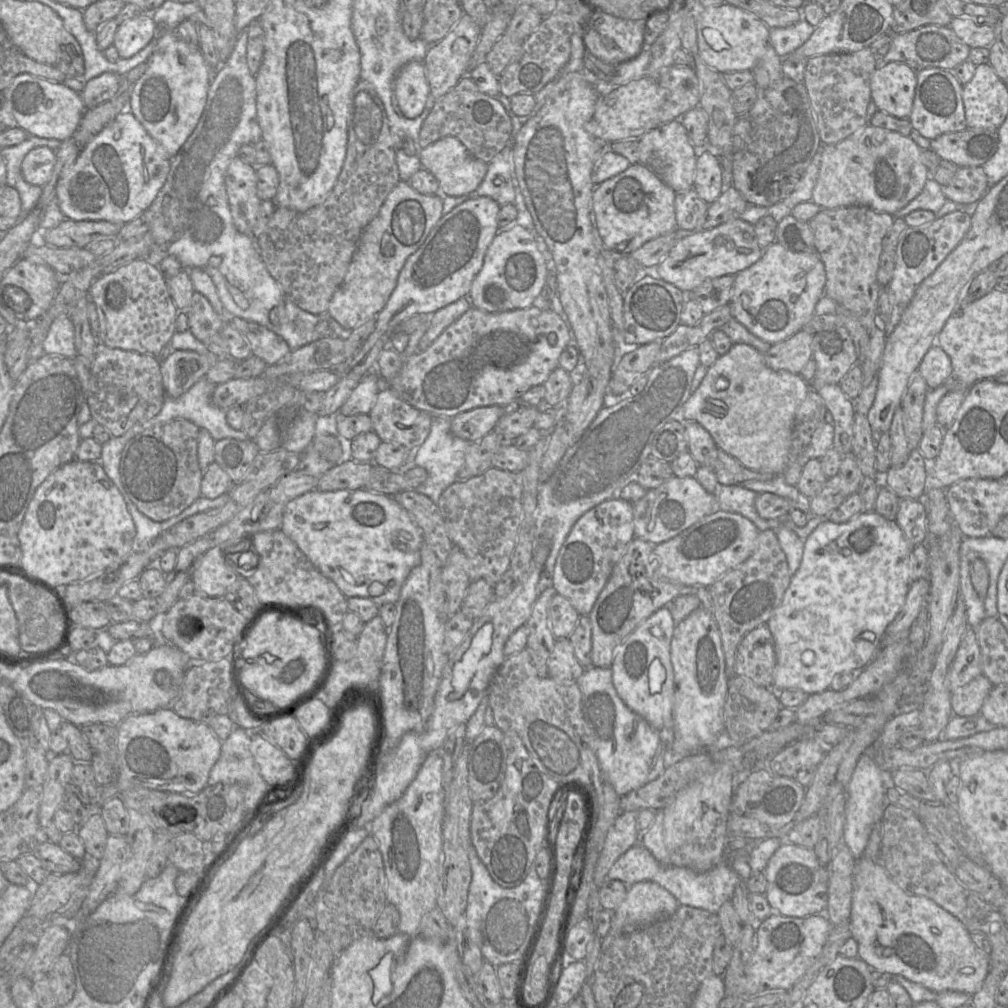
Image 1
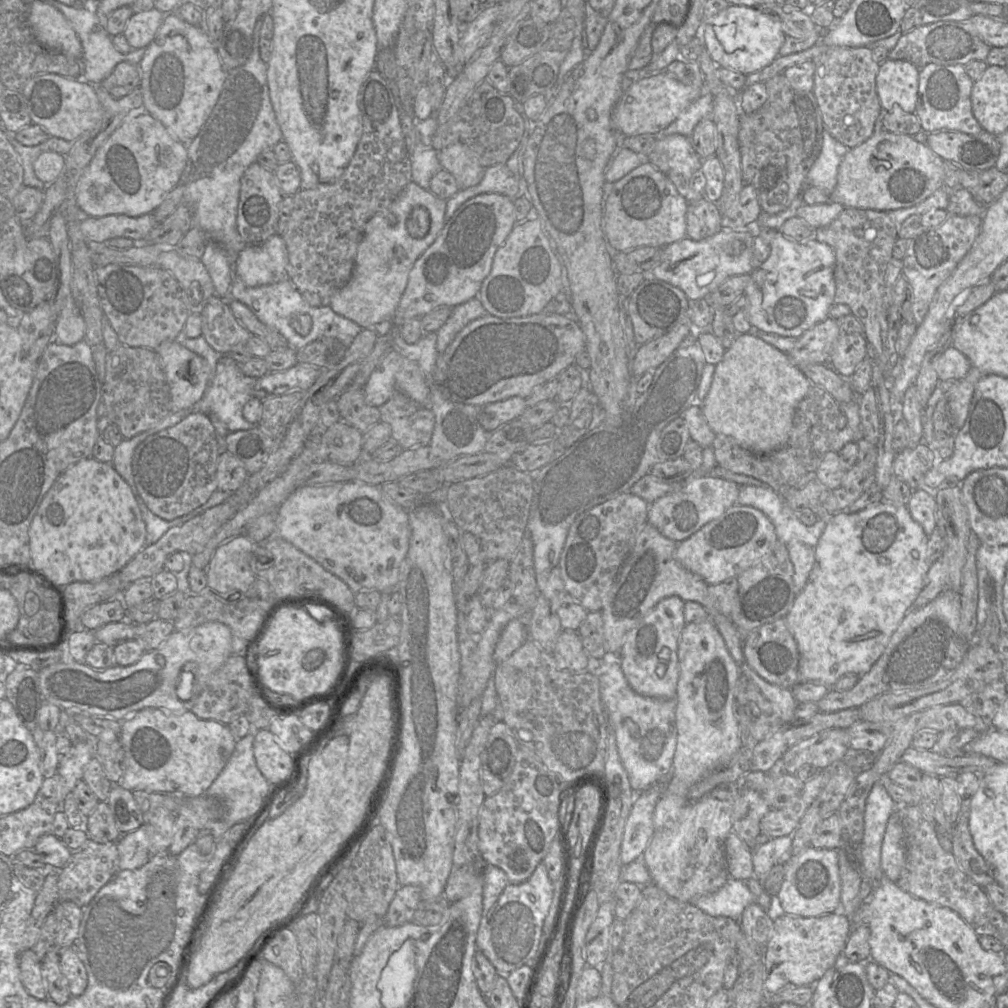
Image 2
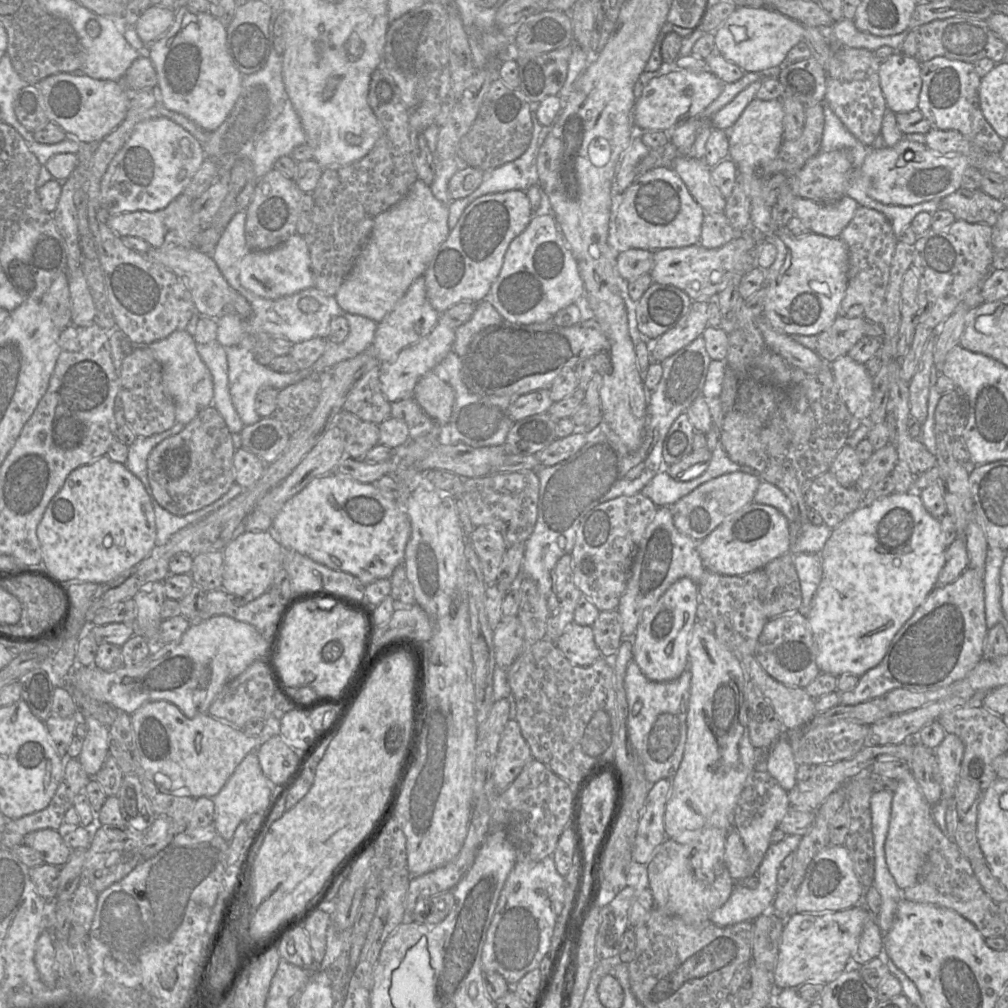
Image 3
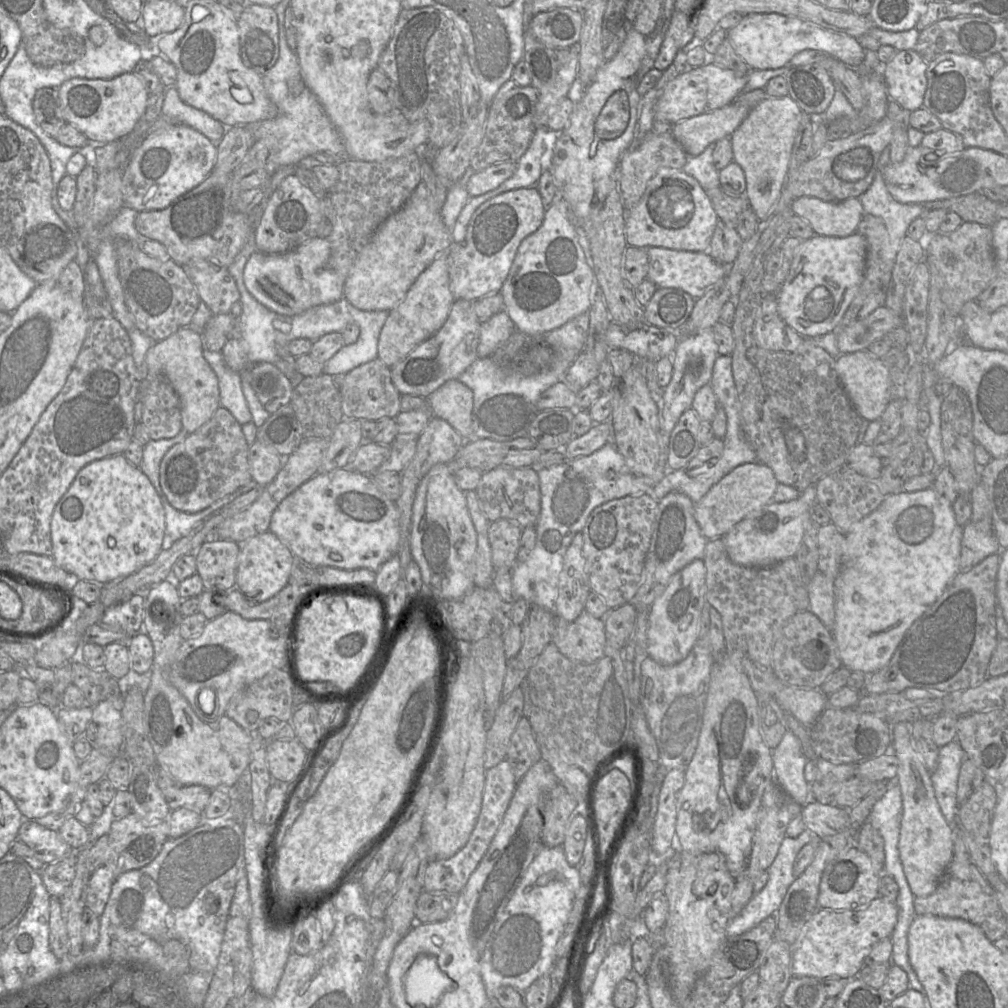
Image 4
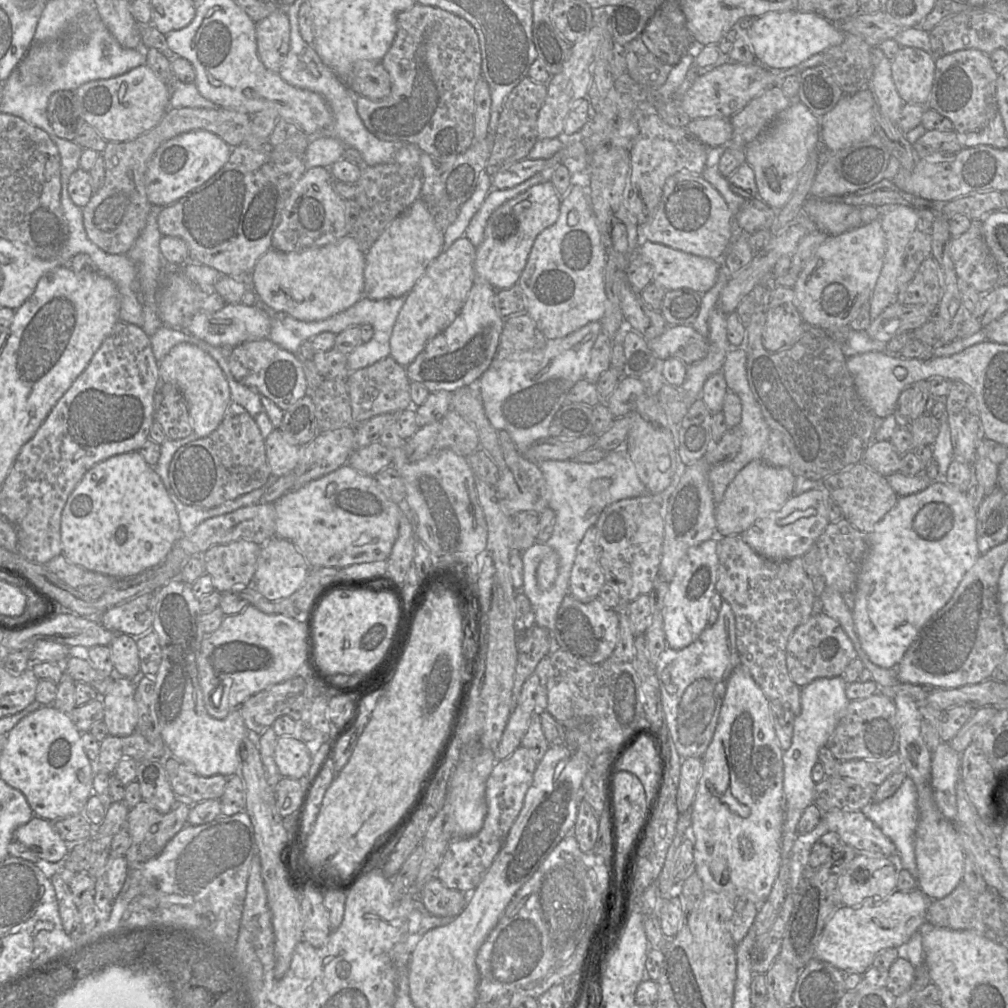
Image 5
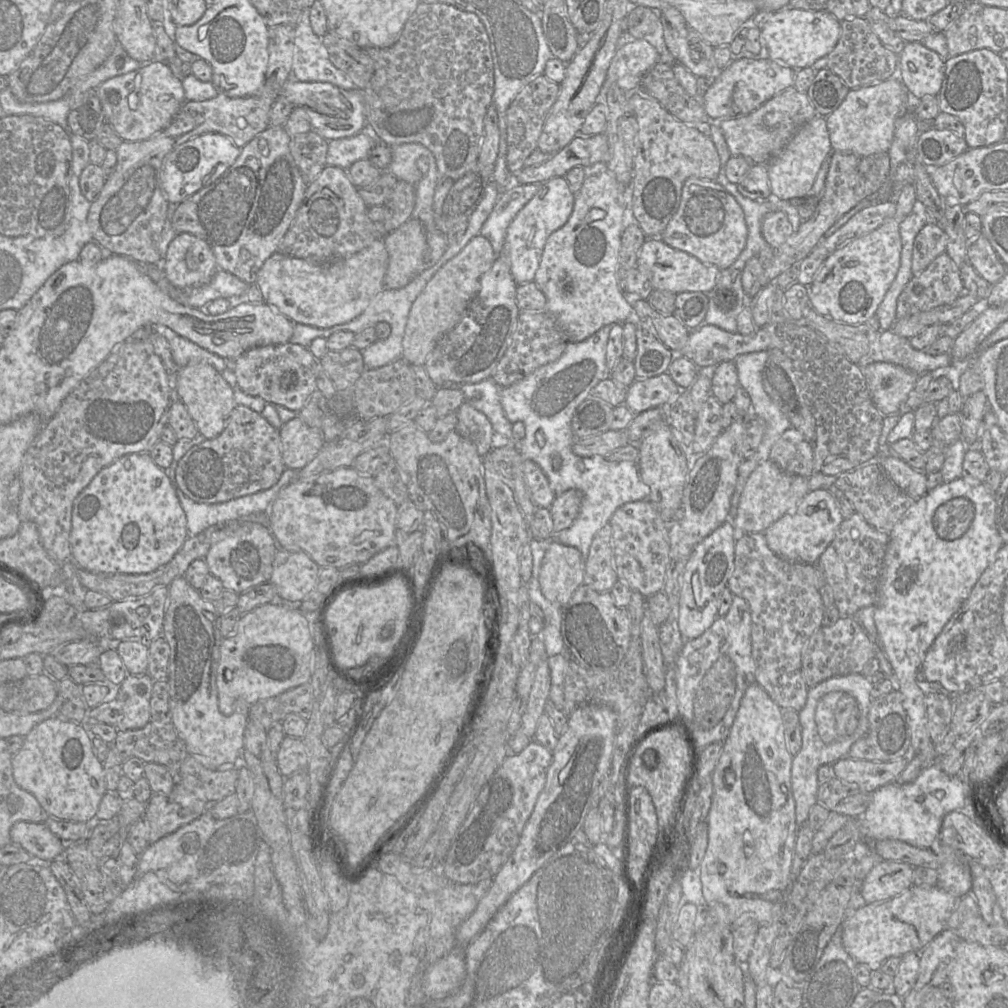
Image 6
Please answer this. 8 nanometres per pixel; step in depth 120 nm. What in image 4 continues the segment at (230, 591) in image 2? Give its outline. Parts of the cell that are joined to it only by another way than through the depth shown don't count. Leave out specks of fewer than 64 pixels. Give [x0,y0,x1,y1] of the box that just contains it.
[236,530,297,602]

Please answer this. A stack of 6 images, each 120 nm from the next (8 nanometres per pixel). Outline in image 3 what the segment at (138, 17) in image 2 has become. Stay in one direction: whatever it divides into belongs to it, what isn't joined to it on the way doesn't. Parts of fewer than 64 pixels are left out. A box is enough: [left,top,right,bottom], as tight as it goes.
[134,7,176,43]

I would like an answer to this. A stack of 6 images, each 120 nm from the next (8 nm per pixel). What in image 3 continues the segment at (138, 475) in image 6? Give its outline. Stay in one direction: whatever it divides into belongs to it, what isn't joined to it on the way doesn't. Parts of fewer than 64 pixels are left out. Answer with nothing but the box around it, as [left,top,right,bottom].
[37,455,156,585]

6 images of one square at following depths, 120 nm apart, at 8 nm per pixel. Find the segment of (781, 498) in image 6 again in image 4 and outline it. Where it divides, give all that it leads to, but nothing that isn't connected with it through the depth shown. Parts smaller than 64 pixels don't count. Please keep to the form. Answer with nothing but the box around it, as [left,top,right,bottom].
[694,462,778,540]

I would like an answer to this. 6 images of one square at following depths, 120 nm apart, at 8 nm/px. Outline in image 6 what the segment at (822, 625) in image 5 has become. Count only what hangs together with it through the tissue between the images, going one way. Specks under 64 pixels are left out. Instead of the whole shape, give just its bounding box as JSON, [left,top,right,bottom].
[801,616,874,689]

